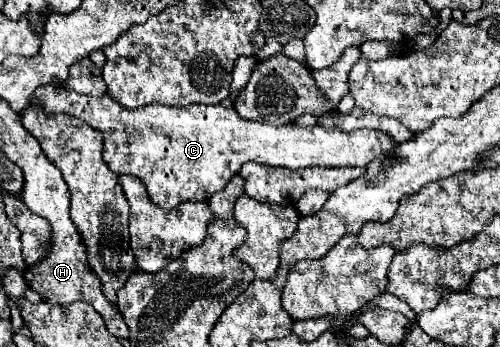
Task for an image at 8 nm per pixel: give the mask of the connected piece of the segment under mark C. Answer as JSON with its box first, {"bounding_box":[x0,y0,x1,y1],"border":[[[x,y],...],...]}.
{"bounding_box":[32,84,396,210],"border":[[[48,84],[32,96],[32,104],[44,104],[48,112],[68,112],[70,116],[76,116],[90,124],[94,130],[102,132],[104,136],[104,160],[116,174],[132,174],[140,178],[148,190],[150,200],[160,206],[162,210],[172,210],[178,204],[186,200],[204,200],[214,192],[220,192],[226,188],[230,178],[246,164],[248,160],[258,164],[268,164],[276,168],[308,168],[308,166],[368,166],[372,160],[386,160],[396,142],[380,130],[356,130],[356,132],[342,132],[338,128],[324,130],[320,126],[312,128],[298,128],[294,124],[286,126],[272,126],[272,124],[260,124],[252,120],[244,120],[232,112],[232,108],[224,106],[202,106],[194,104],[188,108],[176,108],[176,106],[162,106],[162,104],[148,104],[138,110],[128,110],[120,104],[116,104],[108,94],[100,98],[88,98],[80,96],[76,92],[56,92],[56,84]]]}

